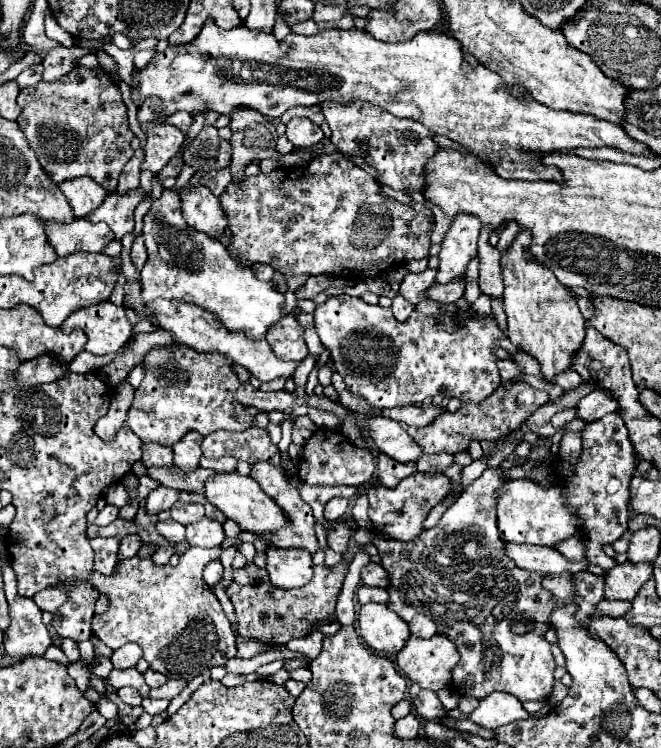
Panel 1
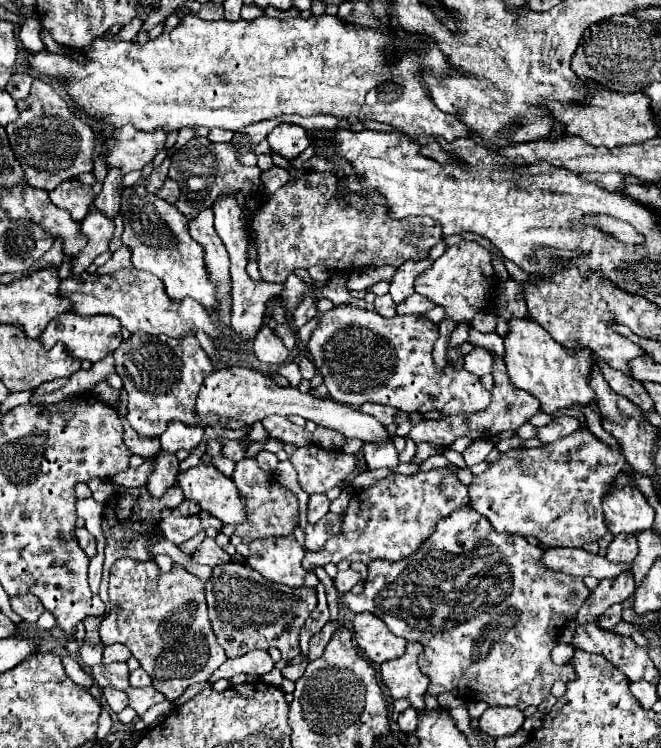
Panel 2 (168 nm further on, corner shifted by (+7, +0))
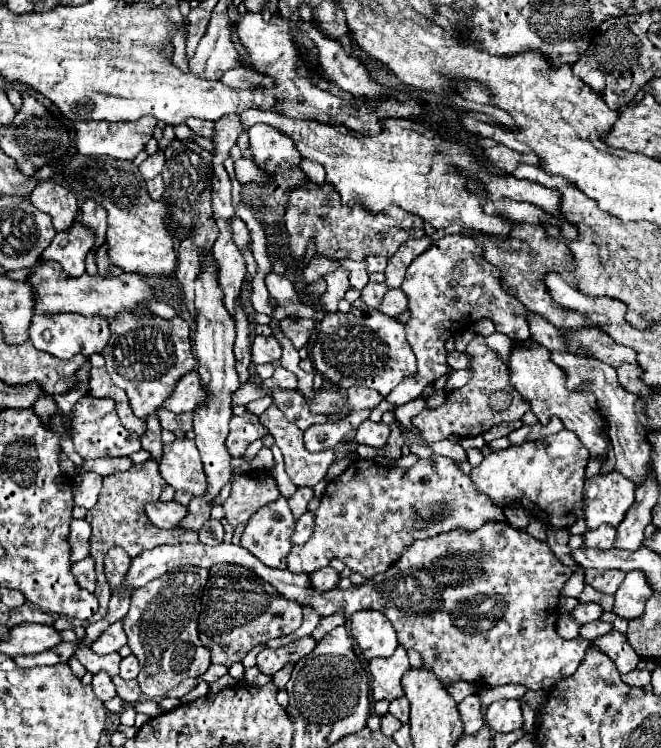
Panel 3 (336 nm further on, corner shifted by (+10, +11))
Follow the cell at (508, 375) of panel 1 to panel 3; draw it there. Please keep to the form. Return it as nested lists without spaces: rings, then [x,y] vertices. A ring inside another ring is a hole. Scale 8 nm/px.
[[[452,351],[452,353],[448,353],[448,365],[452,367],[452,369],[466,369],[470,363],[470,355],[466,355],[464,351],[460,353],[460,351]]]

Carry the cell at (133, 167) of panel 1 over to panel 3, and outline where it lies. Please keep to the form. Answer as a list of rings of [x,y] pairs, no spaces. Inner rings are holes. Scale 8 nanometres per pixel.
[[[84,199],[80,211],[82,211],[82,221],[86,221],[86,225],[90,225],[96,231],[94,247],[100,247],[104,243],[104,239],[106,239],[106,227],[108,227],[106,209],[102,209],[102,205],[98,205],[92,199]]]

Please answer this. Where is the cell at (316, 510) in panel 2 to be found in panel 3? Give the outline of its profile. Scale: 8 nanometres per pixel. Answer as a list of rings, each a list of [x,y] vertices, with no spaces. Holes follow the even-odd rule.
[[[298,487],[298,491],[288,499],[288,505],[290,505],[296,519],[308,511],[308,503],[312,499],[314,499],[314,489],[312,487]]]

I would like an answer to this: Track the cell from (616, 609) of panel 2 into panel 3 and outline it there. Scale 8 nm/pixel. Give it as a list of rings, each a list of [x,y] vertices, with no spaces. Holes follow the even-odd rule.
[[[580,603],[574,609],[574,619],[580,623],[596,621],[596,619],[600,619],[600,615],[602,615],[602,607],[598,603]]]

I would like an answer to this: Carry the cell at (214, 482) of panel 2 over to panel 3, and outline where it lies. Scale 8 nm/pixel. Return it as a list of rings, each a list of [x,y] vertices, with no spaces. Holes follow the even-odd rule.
[[[176,439],[172,445],[164,445],[160,473],[166,483],[178,491],[188,491],[196,497],[208,493],[204,465],[194,441],[190,439]]]

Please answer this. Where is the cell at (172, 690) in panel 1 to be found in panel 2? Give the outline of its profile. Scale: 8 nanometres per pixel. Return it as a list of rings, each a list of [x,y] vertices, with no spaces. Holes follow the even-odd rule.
[[[153,686],[147,688],[129,688],[125,690],[125,694],[129,696],[129,706],[141,716],[145,714],[145,710],[153,704],[159,704],[165,700],[165,696],[161,696]]]

